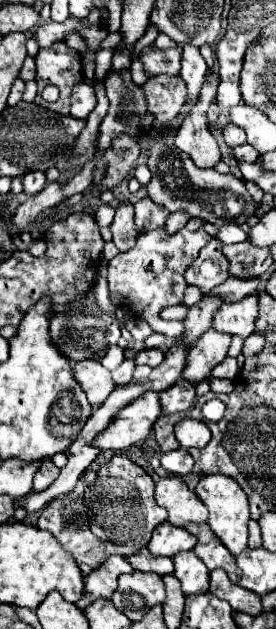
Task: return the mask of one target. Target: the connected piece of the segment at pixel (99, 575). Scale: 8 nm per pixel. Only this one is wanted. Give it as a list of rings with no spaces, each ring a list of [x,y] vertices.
[[[112,555],[104,565],[94,569],[88,577],[84,577],[84,595],[76,603],[80,609],[86,609],[96,599],[110,599],[114,589],[118,587],[118,577],[122,573],[132,573],[132,565],[126,561],[126,557]]]

